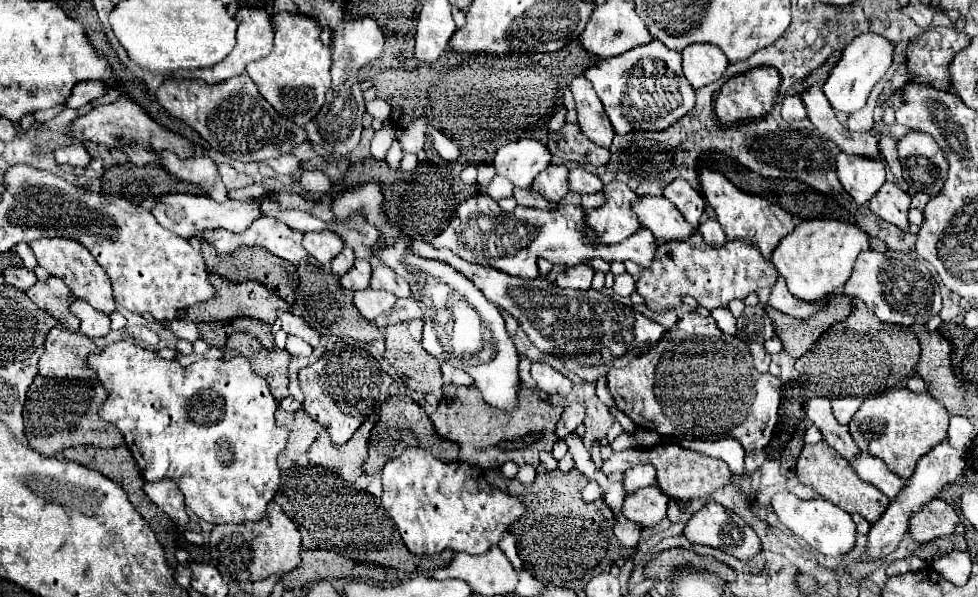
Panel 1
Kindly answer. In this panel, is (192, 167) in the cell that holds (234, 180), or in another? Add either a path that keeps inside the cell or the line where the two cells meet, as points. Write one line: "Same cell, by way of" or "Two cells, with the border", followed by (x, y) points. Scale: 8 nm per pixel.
Two cells, with the border (218, 165), (218, 172), (220, 173), (220, 176), (222, 177), (224, 184), (229, 188), (229, 191)

